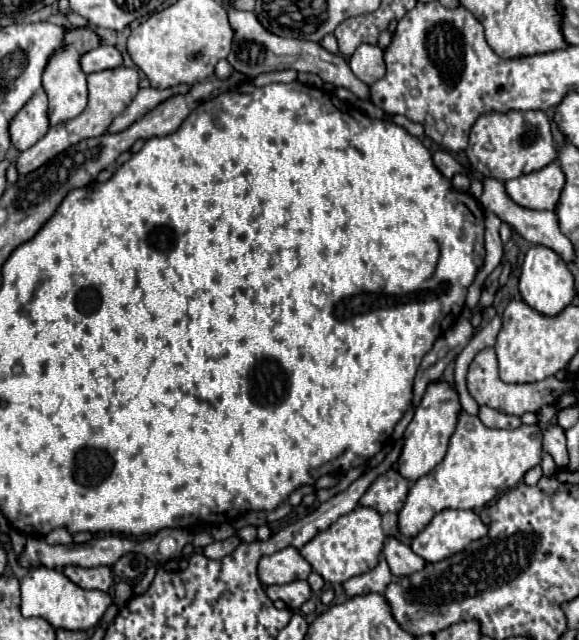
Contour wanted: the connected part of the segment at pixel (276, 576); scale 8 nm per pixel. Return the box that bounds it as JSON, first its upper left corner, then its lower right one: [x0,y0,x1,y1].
[258,547,312,585]

